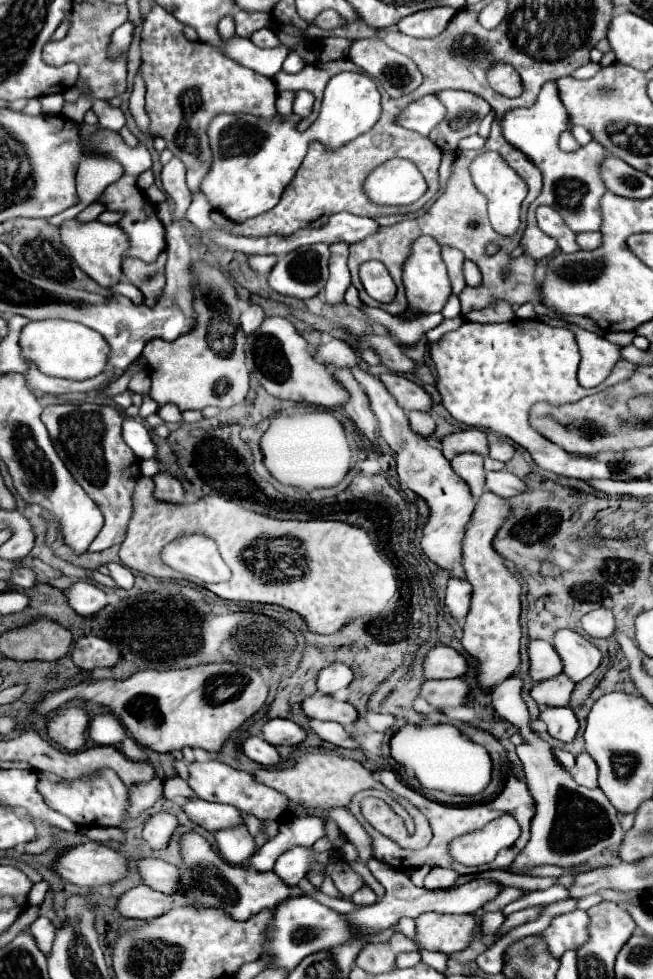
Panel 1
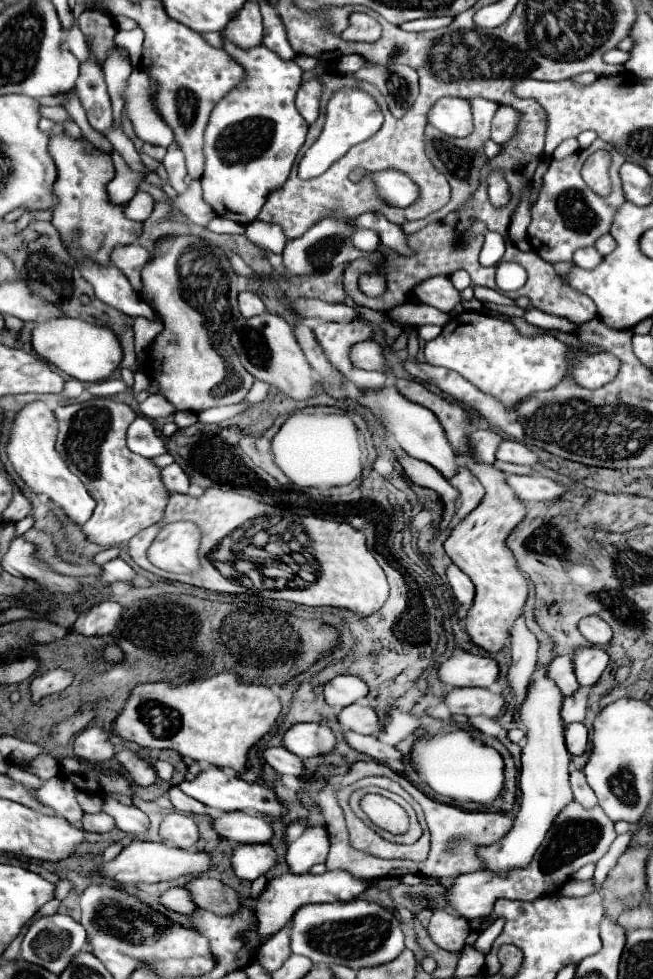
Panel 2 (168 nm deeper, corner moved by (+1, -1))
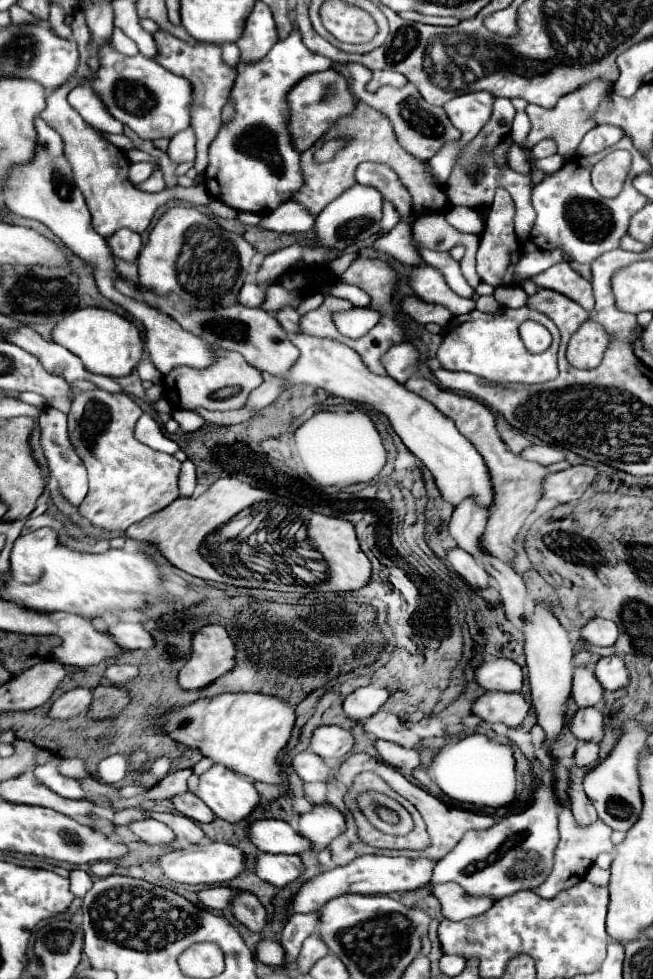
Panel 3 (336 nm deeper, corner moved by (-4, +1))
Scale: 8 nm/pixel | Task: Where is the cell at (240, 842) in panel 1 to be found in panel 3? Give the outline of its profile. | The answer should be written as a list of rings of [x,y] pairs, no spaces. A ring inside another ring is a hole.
[[[258,853],[254,863],[254,873],[276,887],[292,883],[302,873],[302,861],[298,855],[272,855]]]

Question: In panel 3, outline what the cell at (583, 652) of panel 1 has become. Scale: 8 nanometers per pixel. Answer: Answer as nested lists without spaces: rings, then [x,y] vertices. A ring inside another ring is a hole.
[[[616,655],[598,659],[598,663],[594,665],[594,675],[608,691],[616,691],[628,683],[628,671],[624,667],[624,661]]]

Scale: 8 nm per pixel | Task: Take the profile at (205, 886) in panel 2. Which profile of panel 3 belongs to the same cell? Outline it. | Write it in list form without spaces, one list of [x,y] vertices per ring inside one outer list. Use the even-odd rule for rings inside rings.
[[[238,891],[230,903],[232,915],[252,931],[260,931],[266,923],[266,911],[256,895],[250,891]]]

